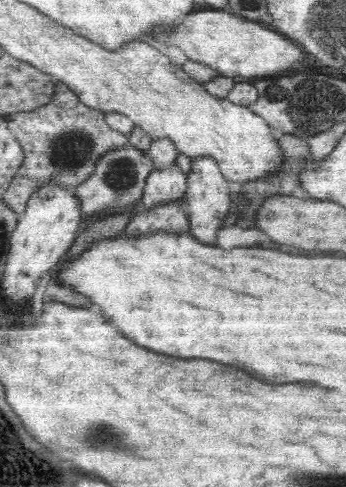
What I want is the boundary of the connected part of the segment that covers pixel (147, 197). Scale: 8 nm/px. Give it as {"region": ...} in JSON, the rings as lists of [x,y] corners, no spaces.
{"region":[[[178,163],[172,164],[169,168],[154,168],[145,181],[141,208],[151,208],[177,200],[184,197],[186,192],[187,175]]]}

